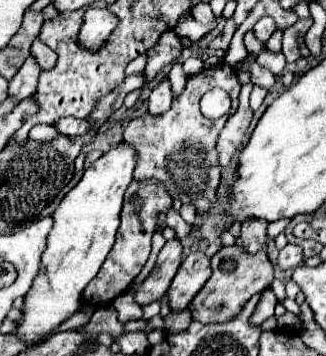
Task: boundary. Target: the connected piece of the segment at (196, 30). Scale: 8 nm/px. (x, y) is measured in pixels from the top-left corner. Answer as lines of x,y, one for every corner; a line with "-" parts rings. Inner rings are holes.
192,19
192,21
188,21
188,23
176,25
176,33
190,37
190,41
198,41
198,39
204,37
208,31
212,31
212,29
216,27
216,23
218,23
218,19
214,19
210,25
202,25
202,23
198,23
198,21

